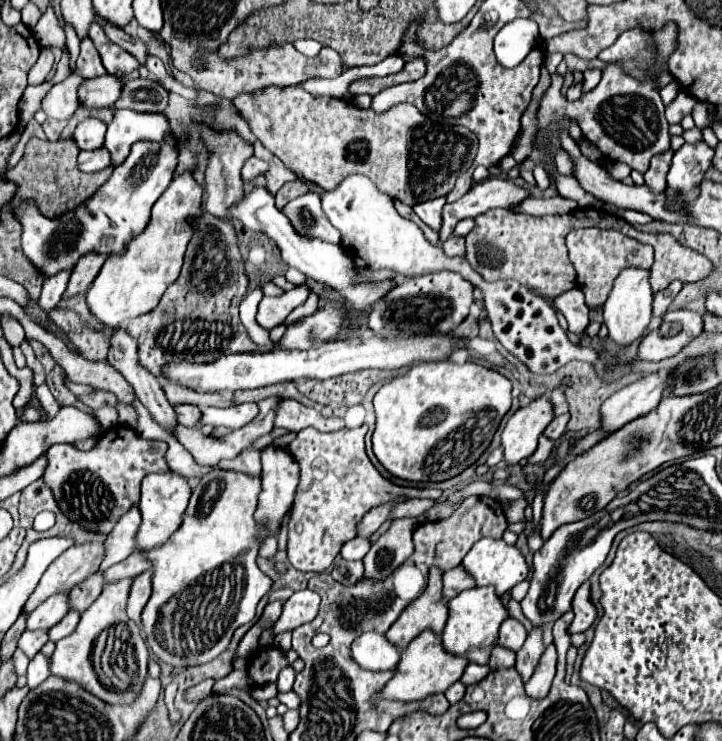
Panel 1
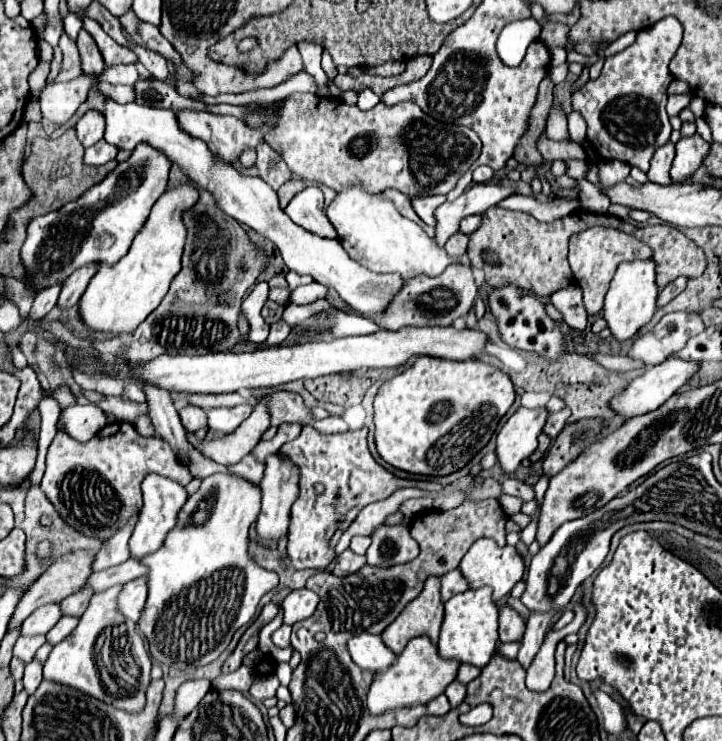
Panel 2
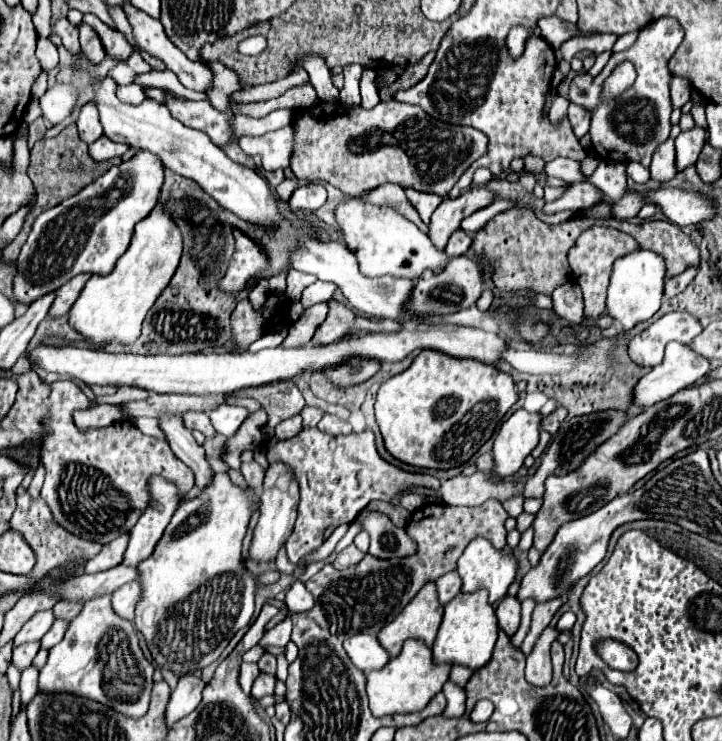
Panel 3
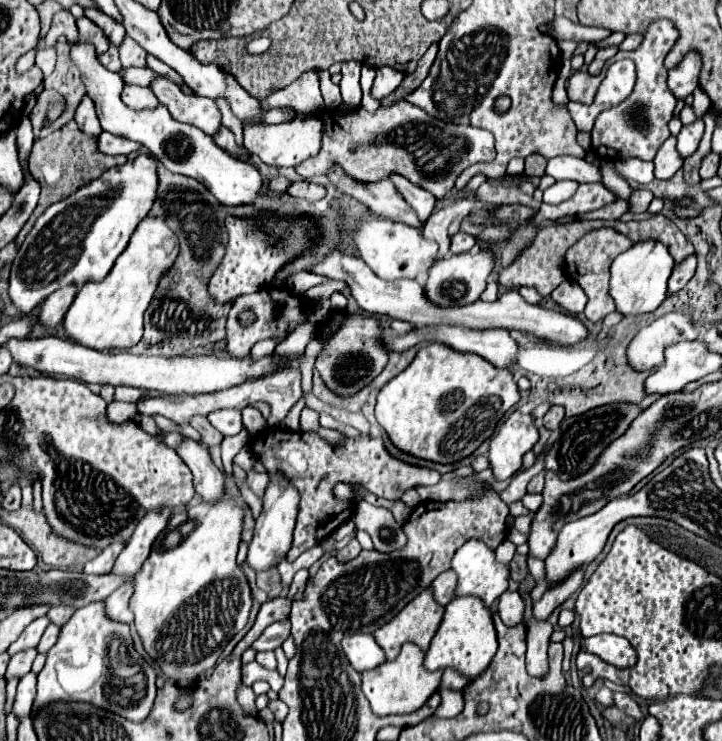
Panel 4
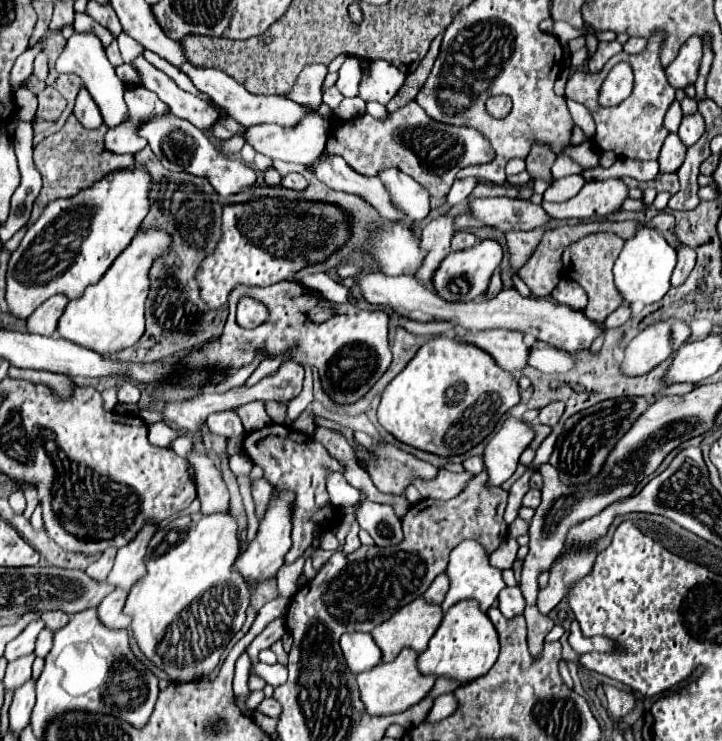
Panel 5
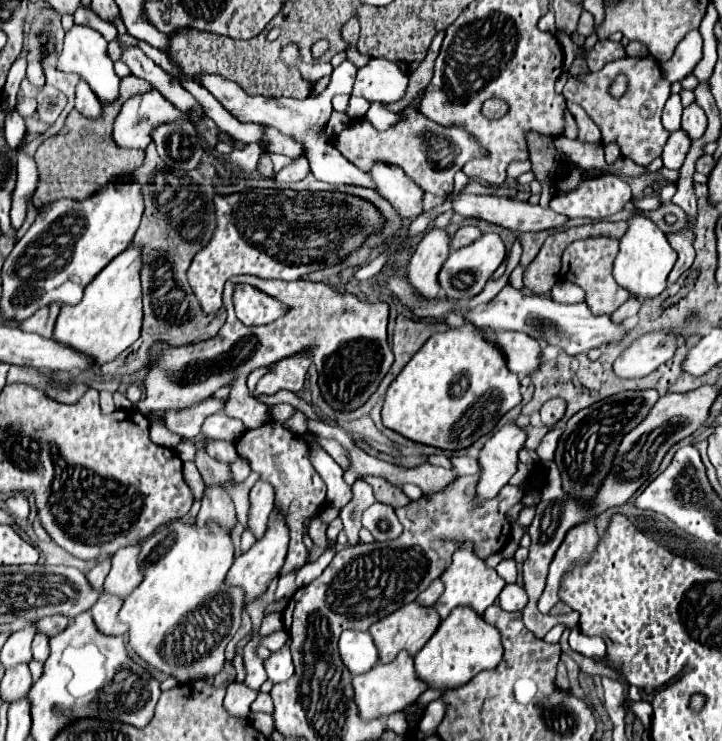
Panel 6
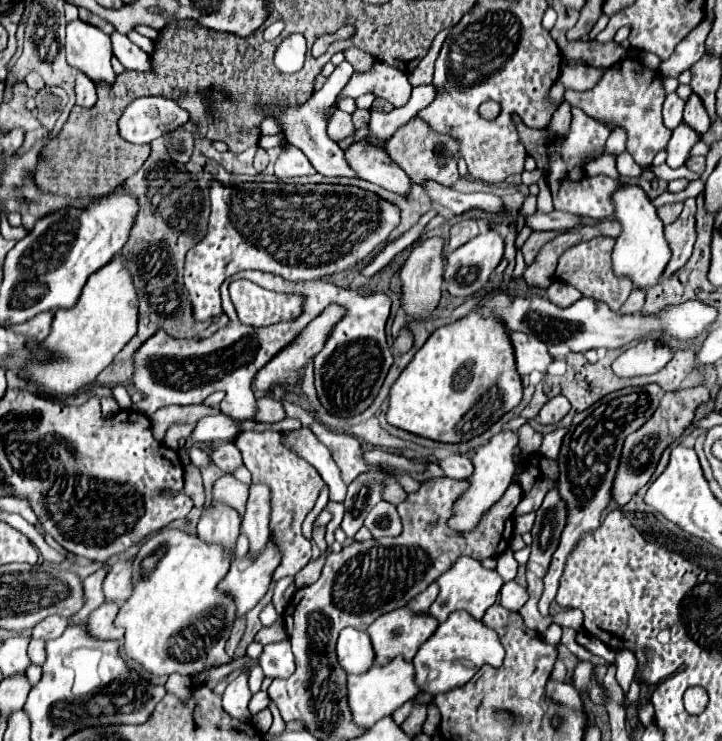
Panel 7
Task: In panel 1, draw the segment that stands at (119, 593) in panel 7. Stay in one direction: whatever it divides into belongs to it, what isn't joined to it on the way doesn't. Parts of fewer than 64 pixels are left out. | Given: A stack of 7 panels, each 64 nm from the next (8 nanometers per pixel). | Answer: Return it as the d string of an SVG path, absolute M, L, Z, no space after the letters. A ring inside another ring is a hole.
M168 470L166 474L150 474L144 478L142 482L142 498L140 498L140 512L142 512L142 524L136 536L136 544L140 552L148 552L156 546L160 546L162 542L166 542L170 538L170 534L174 534L174 530L178 530L178 526L182 524L182 516L186 512L188 500L190 500L190 486L188 480L174 472Z

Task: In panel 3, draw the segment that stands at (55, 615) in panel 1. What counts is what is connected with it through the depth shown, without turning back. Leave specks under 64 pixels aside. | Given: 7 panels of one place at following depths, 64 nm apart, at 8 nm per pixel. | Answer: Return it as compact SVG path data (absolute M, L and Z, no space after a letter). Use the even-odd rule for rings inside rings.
M44 610L44 612L38 612L34 614L24 626L22 630L16 634L14 638L14 646L20 646L24 642L34 642L34 640L40 640L48 630L50 626L54 624L54 612L52 610Z

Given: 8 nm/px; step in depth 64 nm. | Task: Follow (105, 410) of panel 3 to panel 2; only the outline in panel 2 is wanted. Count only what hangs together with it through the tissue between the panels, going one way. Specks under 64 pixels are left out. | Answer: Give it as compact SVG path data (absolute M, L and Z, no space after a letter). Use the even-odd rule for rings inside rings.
M94 404L68 406L56 422L56 430L64 430L78 442L88 442L104 426L106 426L106 414Z

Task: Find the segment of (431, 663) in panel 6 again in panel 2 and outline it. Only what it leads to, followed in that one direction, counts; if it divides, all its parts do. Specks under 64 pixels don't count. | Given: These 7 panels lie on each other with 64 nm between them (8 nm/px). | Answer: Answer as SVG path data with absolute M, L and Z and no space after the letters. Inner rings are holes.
M490 588L466 590L458 596L452 596L446 602L446 616L438 642L440 656L454 658L464 664L474 664L478 668L486 666L486 662L490 662L490 658L494 656L498 644L498 614L500 608L496 606L496 602L492 602Z

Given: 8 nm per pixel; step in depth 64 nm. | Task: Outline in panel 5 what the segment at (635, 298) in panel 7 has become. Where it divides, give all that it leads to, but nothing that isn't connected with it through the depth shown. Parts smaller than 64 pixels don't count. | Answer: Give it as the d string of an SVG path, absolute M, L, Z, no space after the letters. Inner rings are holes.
M622 304L618 310L614 310L614 312L604 320L604 326L606 326L606 328L618 328L618 326L622 326L628 318L630 318L630 306L626 308L626 306Z

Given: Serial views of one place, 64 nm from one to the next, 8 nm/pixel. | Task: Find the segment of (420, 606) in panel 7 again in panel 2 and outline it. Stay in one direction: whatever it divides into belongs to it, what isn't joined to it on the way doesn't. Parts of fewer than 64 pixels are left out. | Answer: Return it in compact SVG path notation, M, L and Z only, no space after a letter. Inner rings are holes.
M452 570L450 574L444 574L442 578L442 600L450 600L454 594L466 592L470 586L466 586L466 578L462 578L460 570Z

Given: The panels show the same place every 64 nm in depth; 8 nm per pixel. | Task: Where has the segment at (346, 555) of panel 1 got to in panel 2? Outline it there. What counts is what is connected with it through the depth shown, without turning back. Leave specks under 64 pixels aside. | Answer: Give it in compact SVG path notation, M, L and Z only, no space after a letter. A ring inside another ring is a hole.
M354 536L350 540L350 550L354 554L364 554L368 550L368 546L370 546L370 538L366 538L366 536Z

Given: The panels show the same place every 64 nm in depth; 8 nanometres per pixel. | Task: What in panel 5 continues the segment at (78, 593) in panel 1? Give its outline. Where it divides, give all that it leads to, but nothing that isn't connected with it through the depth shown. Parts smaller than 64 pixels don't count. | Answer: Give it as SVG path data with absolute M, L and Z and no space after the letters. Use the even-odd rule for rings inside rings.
M52 610L52 612L42 614L42 620L46 622L46 628L50 628L50 630L56 632L56 630L60 630L62 626L68 624L70 616L68 616L66 612L62 612L62 610Z

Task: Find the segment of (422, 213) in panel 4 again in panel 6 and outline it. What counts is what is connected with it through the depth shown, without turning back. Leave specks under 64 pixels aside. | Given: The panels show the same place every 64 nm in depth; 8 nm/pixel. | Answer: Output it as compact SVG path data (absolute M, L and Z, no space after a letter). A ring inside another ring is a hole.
M378 162L372 170L370 176L374 178L380 194L390 200L392 208L396 208L396 212L402 218L416 218L424 212L422 208L422 188L418 184L414 184L412 178L408 178L398 166L388 166Z

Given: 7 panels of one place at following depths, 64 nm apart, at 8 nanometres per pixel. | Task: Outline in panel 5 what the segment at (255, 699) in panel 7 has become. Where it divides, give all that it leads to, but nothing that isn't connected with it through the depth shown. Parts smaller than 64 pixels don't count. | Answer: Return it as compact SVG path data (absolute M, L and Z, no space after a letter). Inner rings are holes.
M266 698L260 708L258 708L262 714L266 716L272 716L272 718L278 718L282 714L282 704L278 704L274 698Z

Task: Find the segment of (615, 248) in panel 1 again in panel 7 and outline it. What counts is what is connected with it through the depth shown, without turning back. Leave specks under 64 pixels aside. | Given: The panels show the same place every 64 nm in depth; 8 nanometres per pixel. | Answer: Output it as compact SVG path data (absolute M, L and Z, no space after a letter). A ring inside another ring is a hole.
M598 236L592 238L588 242L580 242L576 246L570 246L558 260L558 268L556 268L556 278L562 282L572 284L574 288L578 288L584 296L594 298L596 302L606 304L610 310L618 312L620 306L626 302L626 298L632 292L632 284L626 278L616 278L614 270L612 270L612 248L614 248L614 238L606 238L606 236Z

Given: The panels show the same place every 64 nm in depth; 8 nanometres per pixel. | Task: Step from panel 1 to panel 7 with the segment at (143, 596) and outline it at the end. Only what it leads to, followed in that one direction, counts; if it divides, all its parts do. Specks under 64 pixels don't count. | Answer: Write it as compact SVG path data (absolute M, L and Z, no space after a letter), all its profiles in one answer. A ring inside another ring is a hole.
M102 602L102 606L98 606L98 610L94 610L94 614L90 614L88 618L88 632L94 638L100 640L122 640L122 628L114 626L114 618L118 614L120 604L116 602Z

